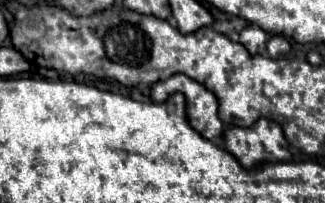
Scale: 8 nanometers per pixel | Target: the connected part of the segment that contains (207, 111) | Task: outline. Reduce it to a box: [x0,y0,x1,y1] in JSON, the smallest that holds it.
[152,74,224,142]

